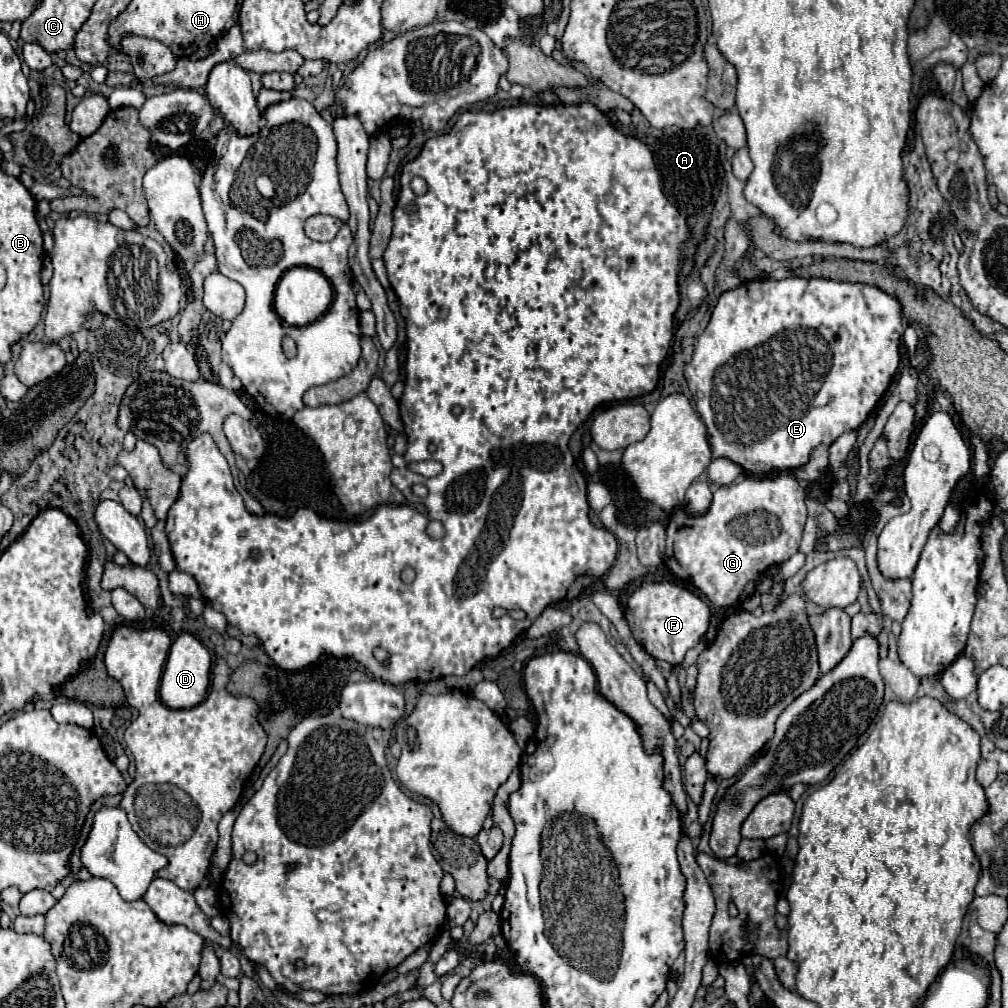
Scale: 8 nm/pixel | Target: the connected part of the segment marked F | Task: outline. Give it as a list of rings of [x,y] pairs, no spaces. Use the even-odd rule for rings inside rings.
[[[646,582],[628,596],[624,616],[632,636],[650,656],[676,666],[684,660],[684,654],[706,634],[712,614],[706,600],[684,586],[674,582]]]

